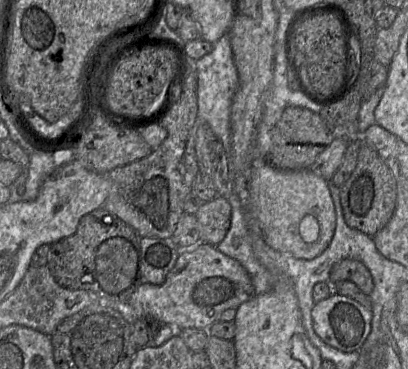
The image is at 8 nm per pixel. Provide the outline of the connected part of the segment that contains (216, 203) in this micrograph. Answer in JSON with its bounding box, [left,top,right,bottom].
[194,195,231,245]

